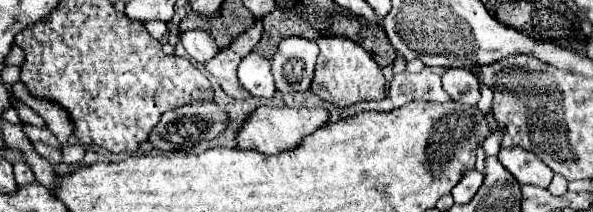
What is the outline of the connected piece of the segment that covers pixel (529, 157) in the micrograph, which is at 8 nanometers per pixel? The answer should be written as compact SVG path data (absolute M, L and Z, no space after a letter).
M520 147L500 149L498 159L508 171L512 171L512 175L518 179L520 185L548 187L554 177L552 169L542 159L538 159L534 153Z

